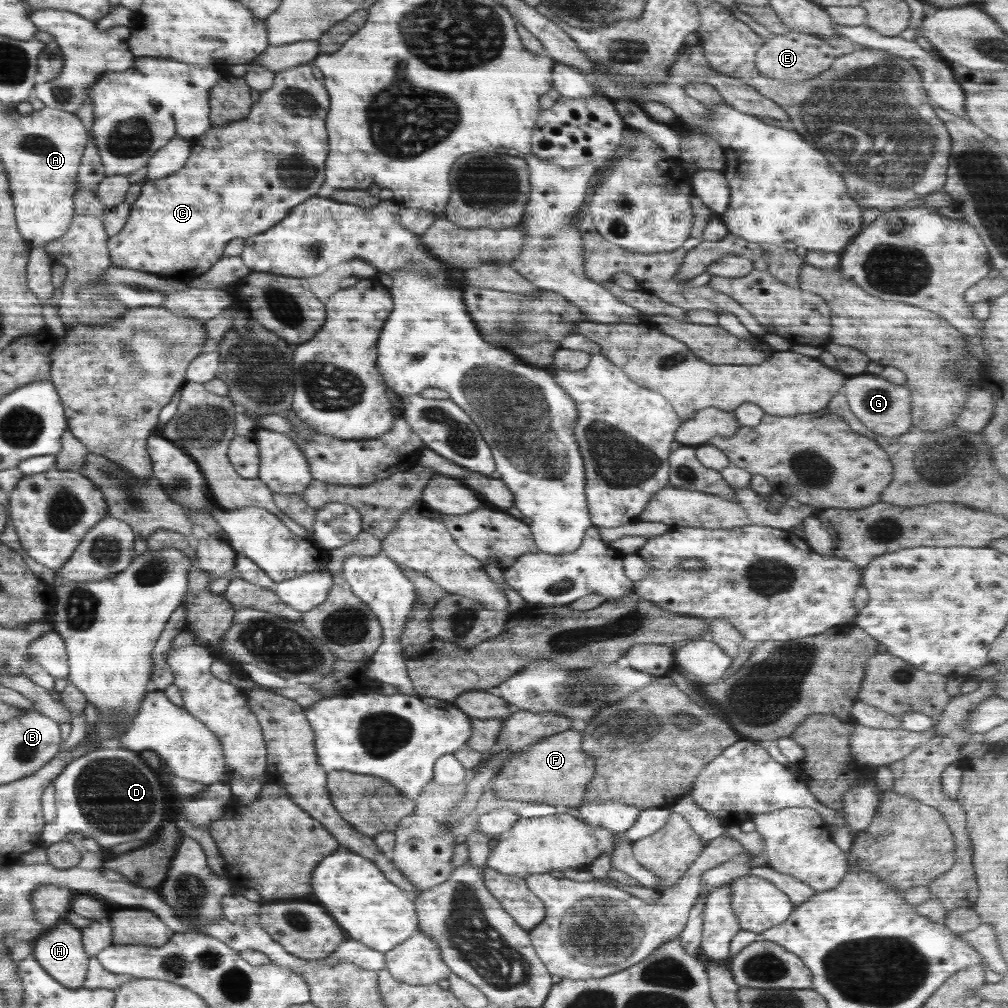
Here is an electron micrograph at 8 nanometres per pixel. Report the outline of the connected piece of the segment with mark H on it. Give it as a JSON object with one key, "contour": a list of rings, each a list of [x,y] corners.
{"contour":[[[66,920],[58,922],[54,927],[45,931],[38,940],[34,941],[33,955],[44,971],[62,985],[72,989],[83,986],[84,979],[87,978],[88,966],[90,966],[90,957],[83,947],[80,928]]]}

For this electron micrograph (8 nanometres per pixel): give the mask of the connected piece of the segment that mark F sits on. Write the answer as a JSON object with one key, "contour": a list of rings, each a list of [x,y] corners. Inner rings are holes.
{"contour":[[[574,727],[550,737],[542,737],[519,754],[514,754],[505,765],[498,784],[492,792],[503,803],[539,803],[576,809],[594,773],[594,760],[581,750],[580,728]]]}

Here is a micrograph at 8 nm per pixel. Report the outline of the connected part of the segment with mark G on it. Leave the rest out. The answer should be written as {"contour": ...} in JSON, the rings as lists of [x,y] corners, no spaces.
{"contour":[[[864,372],[861,375],[849,376],[841,394],[847,400],[852,414],[862,421],[868,430],[876,434],[888,437],[900,436],[906,434],[910,426],[913,426],[913,395],[906,385],[897,385],[880,375]]]}

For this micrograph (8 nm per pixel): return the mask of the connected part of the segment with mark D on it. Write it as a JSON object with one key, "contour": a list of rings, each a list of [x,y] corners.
{"contour":[[[98,749],[79,756],[65,766],[53,785],[56,817],[43,828],[46,848],[64,841],[68,832],[81,832],[109,850],[122,842],[146,840],[164,823],[167,790],[142,755],[130,749]]]}

